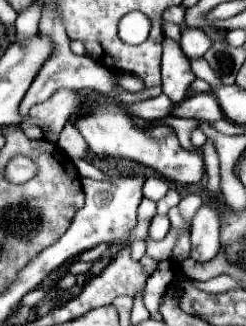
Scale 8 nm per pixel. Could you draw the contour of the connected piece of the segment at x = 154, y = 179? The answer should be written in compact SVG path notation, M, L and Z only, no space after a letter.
M151 176L145 180L145 186L143 186L143 196L149 198L149 200L155 200L159 202L165 194L167 194L169 186L167 186L167 180L161 178L161 176Z

